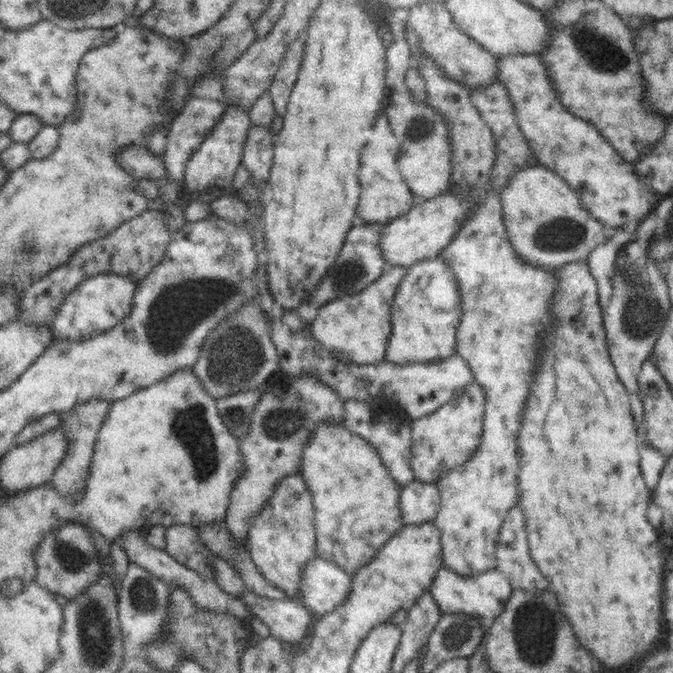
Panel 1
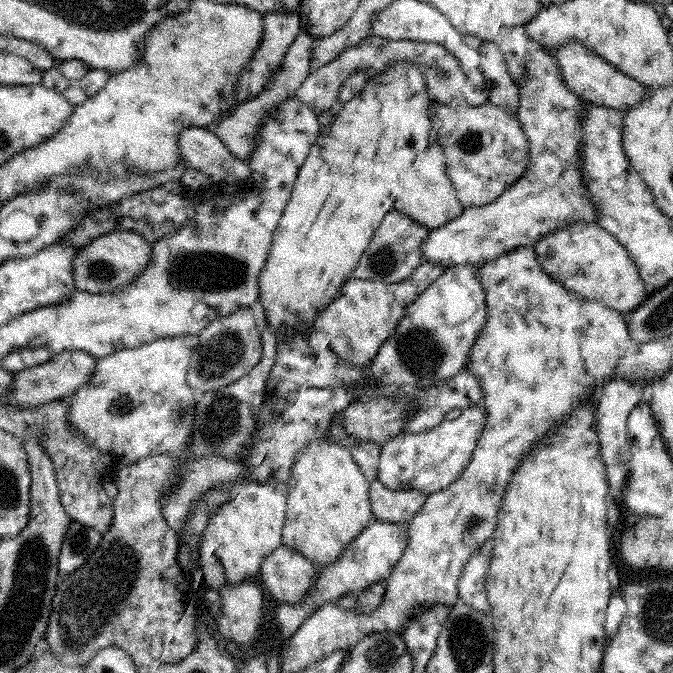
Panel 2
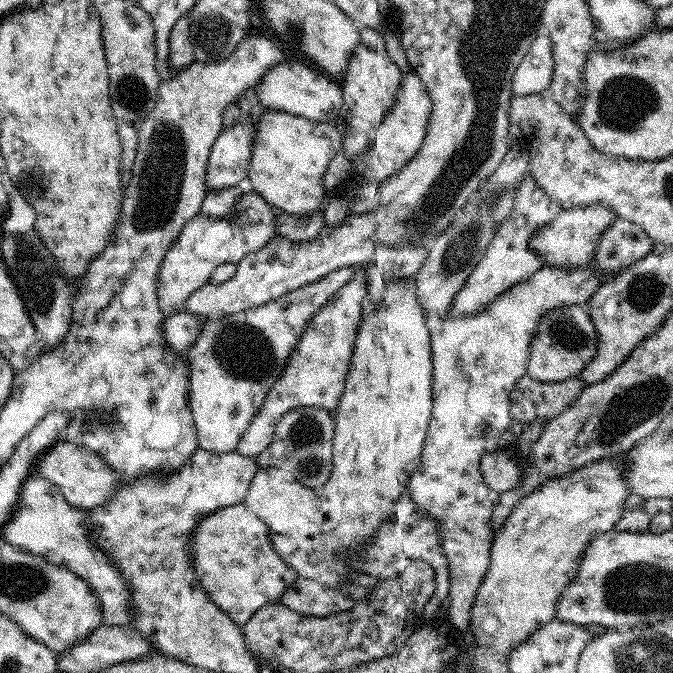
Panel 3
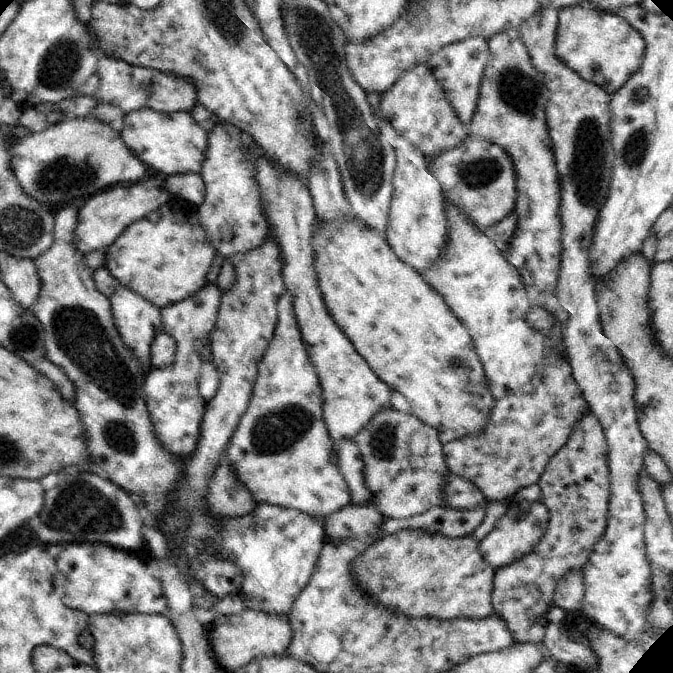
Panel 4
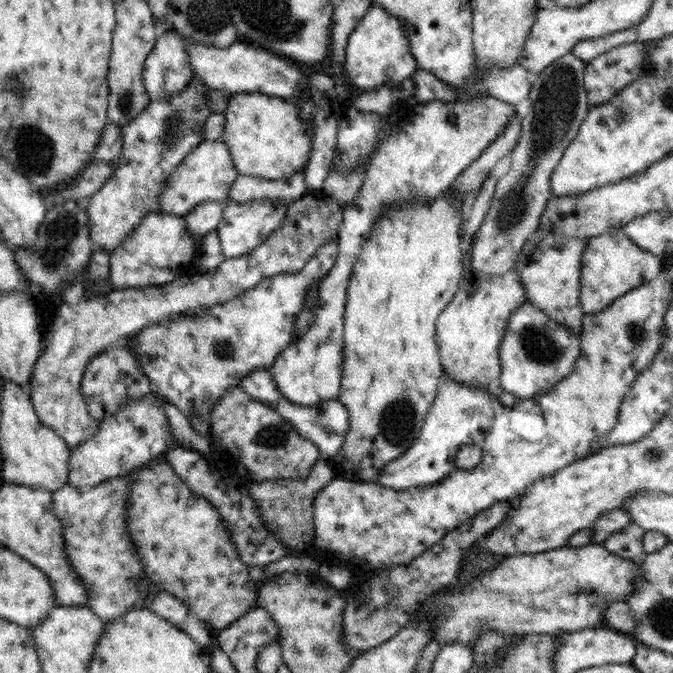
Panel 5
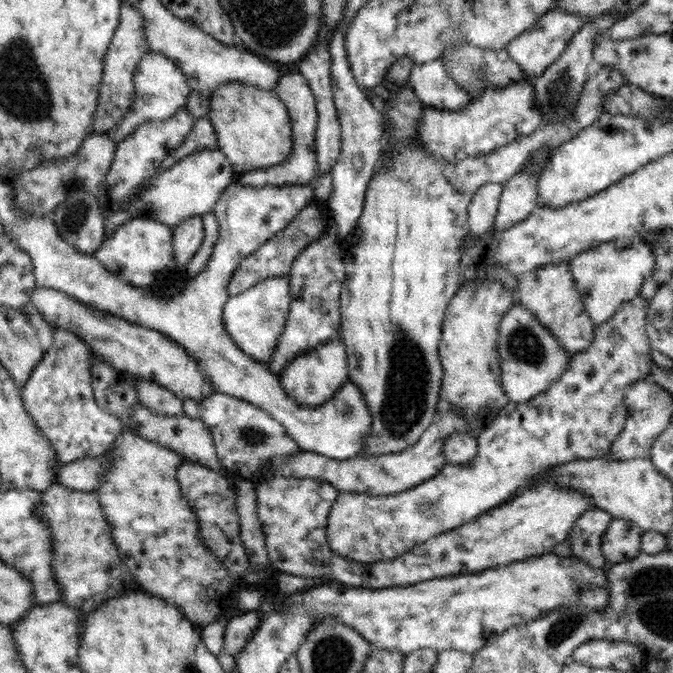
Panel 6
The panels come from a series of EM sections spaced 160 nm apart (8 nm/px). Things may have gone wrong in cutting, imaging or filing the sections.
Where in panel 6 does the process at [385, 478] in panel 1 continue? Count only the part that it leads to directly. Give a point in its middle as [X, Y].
[252, 128]

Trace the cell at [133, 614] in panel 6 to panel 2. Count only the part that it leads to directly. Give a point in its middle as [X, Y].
[631, 36]

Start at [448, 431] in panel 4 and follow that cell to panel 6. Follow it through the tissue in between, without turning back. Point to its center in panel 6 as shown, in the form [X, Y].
[401, 260]

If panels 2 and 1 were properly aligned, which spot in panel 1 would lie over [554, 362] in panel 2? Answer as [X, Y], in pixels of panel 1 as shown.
[551, 323]

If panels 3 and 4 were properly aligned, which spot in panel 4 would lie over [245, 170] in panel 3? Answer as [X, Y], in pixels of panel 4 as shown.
[151, 295]

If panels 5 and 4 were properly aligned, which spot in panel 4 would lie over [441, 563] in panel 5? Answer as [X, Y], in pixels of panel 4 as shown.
[583, 414]

